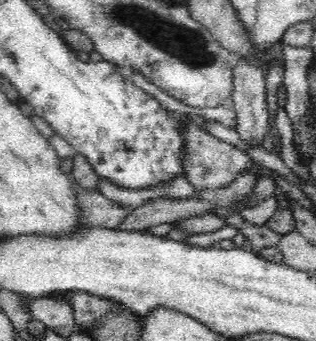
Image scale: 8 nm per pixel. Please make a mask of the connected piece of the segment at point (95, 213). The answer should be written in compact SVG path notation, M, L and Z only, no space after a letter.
M76 183L73 191L79 199L79 215L86 227L120 228L131 212L131 209L105 198L98 190L87 190Z

